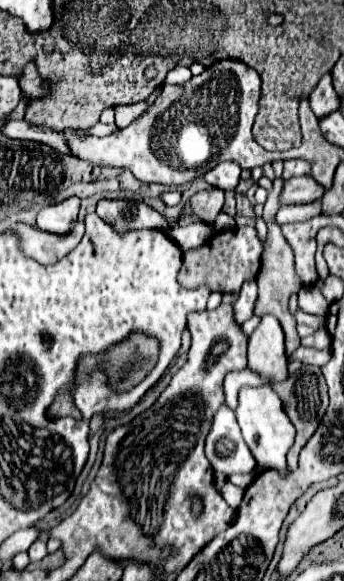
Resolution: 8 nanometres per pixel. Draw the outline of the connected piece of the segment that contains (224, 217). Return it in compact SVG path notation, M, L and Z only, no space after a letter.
M219 212L217 218L215 218L215 228L217 230L233 230L235 228L233 216L229 216L227 212Z

